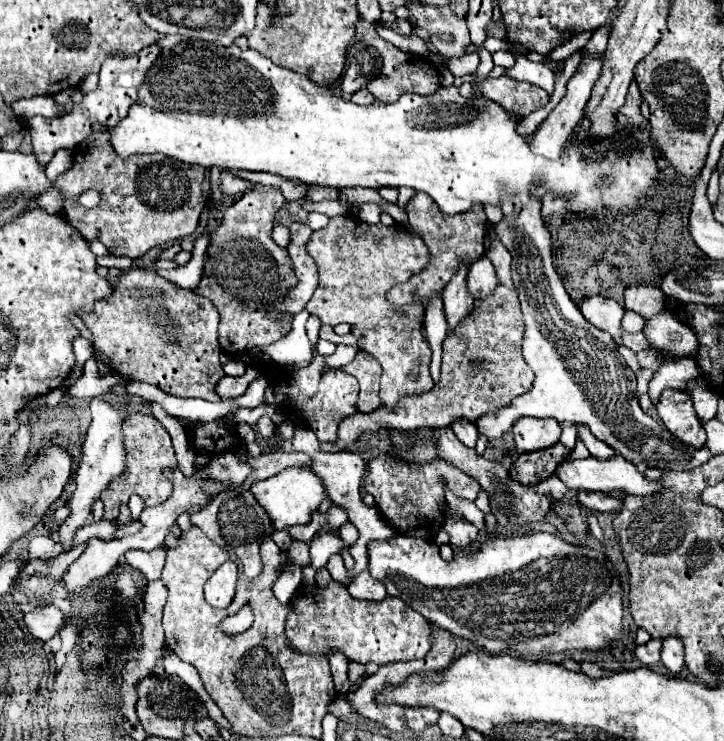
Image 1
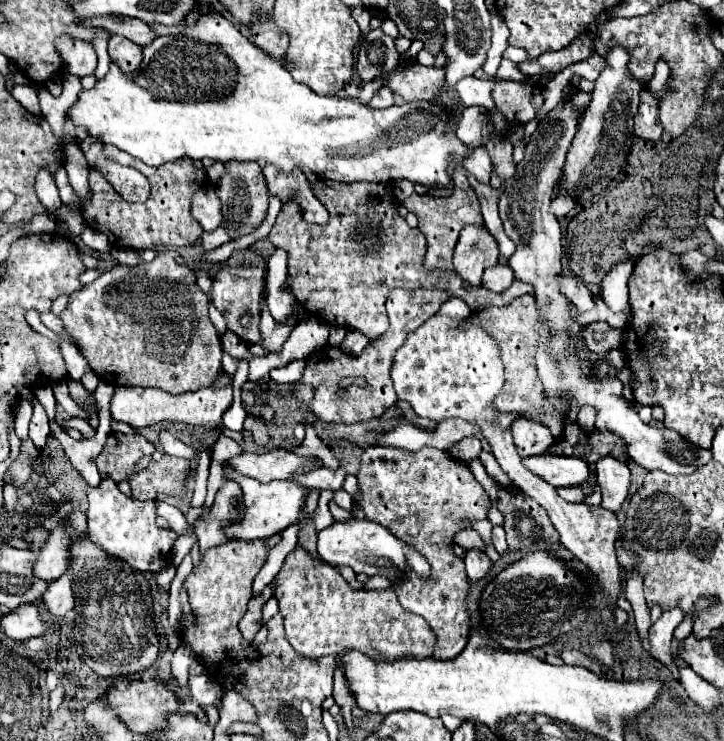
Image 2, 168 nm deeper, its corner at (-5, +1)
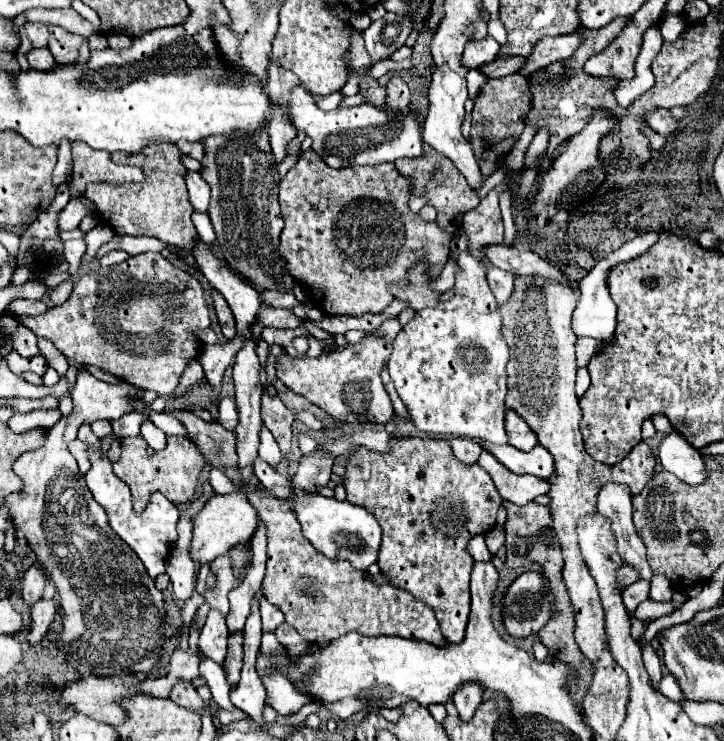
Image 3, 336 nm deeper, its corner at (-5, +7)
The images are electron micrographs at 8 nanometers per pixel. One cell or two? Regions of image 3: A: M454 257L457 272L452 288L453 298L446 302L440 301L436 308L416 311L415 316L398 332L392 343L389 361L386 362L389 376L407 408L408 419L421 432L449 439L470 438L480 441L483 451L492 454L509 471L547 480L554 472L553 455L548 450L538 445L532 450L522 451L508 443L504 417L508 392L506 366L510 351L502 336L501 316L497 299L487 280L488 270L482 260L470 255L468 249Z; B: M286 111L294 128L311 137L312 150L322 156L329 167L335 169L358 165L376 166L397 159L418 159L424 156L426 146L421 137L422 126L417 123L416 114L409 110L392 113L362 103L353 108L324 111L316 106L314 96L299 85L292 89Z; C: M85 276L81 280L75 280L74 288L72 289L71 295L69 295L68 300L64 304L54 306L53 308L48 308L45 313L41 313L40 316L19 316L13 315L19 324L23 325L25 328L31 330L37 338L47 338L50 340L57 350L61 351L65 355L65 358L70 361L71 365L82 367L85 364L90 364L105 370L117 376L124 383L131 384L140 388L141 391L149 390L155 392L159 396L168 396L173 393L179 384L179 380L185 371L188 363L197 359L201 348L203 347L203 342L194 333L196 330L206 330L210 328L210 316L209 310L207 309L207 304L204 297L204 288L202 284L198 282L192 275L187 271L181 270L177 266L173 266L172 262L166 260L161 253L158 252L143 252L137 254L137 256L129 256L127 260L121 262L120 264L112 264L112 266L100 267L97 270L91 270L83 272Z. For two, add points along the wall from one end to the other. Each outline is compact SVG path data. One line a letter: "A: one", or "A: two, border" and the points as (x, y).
A: two, border (480, 441), (485, 440), (500, 444), (508, 443)
B: one
C: one

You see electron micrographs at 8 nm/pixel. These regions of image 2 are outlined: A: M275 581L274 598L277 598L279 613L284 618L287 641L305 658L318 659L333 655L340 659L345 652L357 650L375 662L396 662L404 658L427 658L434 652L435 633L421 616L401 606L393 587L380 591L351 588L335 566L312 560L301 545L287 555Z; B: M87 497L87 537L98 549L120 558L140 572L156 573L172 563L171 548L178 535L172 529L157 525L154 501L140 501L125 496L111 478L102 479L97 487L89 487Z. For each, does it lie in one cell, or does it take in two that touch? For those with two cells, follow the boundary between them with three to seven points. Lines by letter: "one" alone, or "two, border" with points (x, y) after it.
A: one
B: one

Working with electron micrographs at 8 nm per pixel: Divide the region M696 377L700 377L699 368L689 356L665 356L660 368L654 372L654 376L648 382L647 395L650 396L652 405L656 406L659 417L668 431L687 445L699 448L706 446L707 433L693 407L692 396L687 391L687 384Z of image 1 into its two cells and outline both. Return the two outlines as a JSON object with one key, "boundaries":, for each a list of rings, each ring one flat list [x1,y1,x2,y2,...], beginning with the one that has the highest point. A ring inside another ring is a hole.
{"boundaries":[[[665,356,660,368,654,372,654,376,648,382,647,395,650,396,652,405,656,406,660,394,667,388,687,390,687,384,696,377,700,377,699,368,689,356]],[[667,388,656,404,663,424,680,441,691,447,705,447,707,433,704,424,693,407,693,399,687,390]]]}

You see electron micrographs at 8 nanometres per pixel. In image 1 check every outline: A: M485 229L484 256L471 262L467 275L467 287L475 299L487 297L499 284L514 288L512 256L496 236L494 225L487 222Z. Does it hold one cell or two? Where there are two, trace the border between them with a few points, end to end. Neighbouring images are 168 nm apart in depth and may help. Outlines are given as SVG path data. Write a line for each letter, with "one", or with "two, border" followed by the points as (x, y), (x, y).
A: two, border (484, 255), (492, 264), (499, 283)

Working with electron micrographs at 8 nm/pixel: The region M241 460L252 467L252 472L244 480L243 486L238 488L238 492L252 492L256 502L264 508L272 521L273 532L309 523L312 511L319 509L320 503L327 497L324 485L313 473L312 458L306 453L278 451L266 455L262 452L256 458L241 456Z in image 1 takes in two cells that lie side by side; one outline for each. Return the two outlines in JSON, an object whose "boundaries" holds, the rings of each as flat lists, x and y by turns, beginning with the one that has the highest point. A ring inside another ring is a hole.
{"boundaries":[[[270,452,253,458,250,456,241,456,241,460,247,462,252,467,252,472,244,480,243,486,238,488,238,492,242,493,246,490,250,490,250,486,254,481,262,481,263,479,269,479,274,475,279,475,284,469,292,467,309,467,313,466,311,456,301,452]],[[292,467,269,479,254,481,250,486,250,492,268,514,268,518,272,521,273,532,309,523,312,511,319,509,320,503,327,497,324,485,314,475,312,467]]]}

